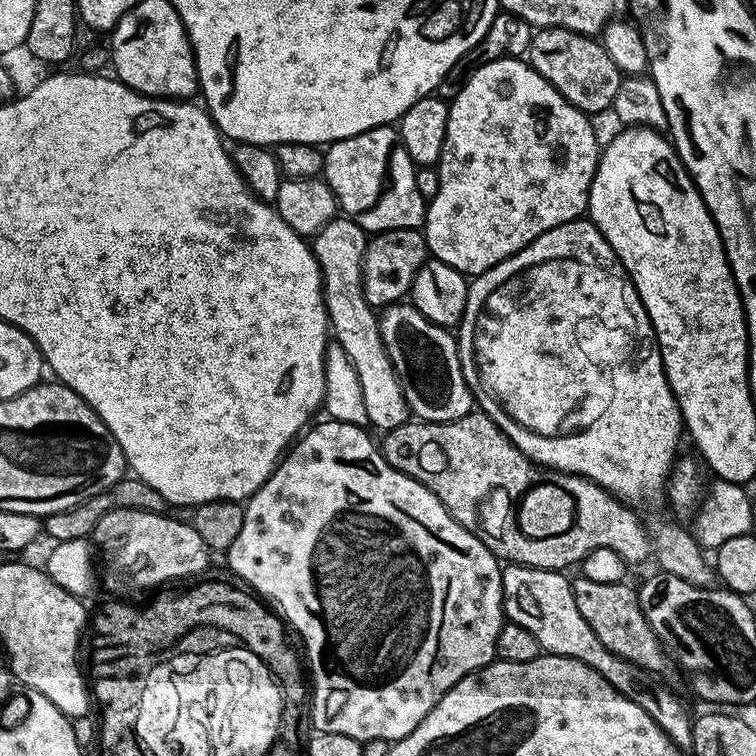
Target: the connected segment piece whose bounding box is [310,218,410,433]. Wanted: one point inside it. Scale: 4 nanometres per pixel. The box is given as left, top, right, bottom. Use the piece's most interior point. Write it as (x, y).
(340, 246)

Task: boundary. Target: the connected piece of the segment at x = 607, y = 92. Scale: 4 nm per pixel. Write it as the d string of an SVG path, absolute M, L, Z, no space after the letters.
M565 28L535 29L526 60L542 78L546 78L546 82L550 82L550 86L554 86L554 90L558 90L558 94L562 94L562 98L566 98L566 102L589 114L607 113L622 81L622 73L597 37L583 36Z

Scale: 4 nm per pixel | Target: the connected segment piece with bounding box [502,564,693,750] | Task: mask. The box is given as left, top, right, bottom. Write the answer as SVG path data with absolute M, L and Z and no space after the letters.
M508 564L502 572L504 587L504 615L511 623L526 626L534 638L538 638L541 649L554 656L568 656L571 660L580 660L593 668L614 690L621 692L630 702L642 706L663 732L682 750L692 747L692 721L684 704L660 681L645 668L639 668L629 660L618 658L590 630L586 618L574 602L572 580L563 571L546 568L525 568L523 564Z

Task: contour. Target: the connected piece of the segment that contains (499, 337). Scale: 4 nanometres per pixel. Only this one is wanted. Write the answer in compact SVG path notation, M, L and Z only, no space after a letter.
M591 219L571 220L550 230L513 256L508 256L475 277L469 283L466 310L458 325L458 347L462 374L479 411L485 412L503 430L506 438L510 438L510 442L514 442L514 446L522 450L527 460L532 460L541 468L553 468L555 472L569 472L586 478L629 506L652 504L659 496L661 499L665 495L678 459L676 447L680 444L680 432L682 436L680 407L664 373L664 363L660 357L660 348L656 345L652 323L642 306L639 292L628 276L628 268L617 258Z

